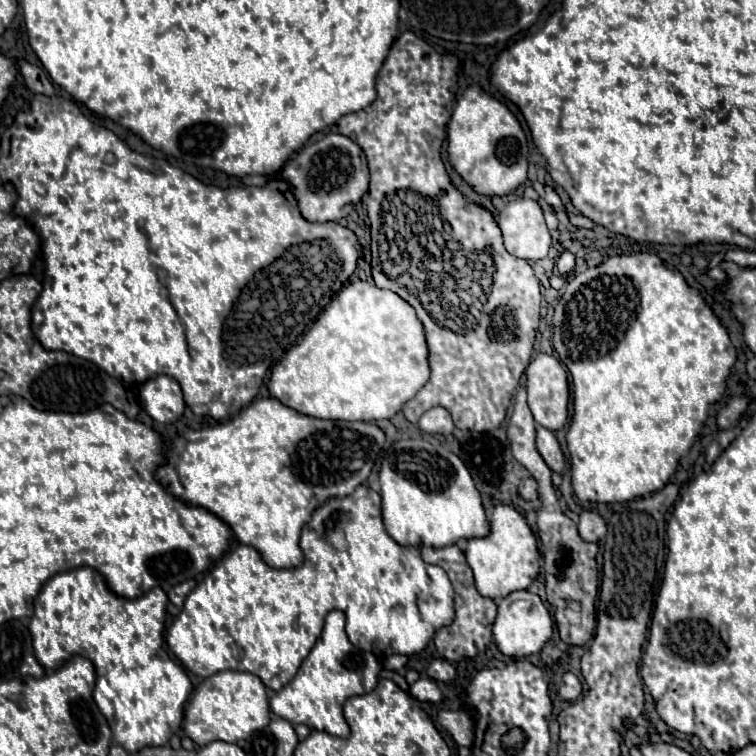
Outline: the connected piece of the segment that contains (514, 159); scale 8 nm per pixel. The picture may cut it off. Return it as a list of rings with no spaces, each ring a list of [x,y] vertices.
[[[469,87],[451,115],[451,121],[447,125],[447,153],[451,167],[461,175],[461,179],[465,179],[465,183],[473,187],[473,191],[485,197],[509,195],[527,179],[527,137],[517,117],[509,111],[507,105],[483,93],[479,87]]]

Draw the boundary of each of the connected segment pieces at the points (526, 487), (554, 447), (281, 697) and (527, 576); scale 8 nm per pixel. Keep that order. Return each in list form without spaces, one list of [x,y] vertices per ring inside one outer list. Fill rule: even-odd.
[[[529,477],[529,479],[523,479],[519,483],[519,495],[525,499],[525,501],[537,501],[537,483]]]
[[[537,425],[537,441],[535,443],[537,443],[539,455],[549,465],[549,469],[557,471],[557,473],[563,473],[565,459],[563,459],[563,453],[561,453],[561,447],[559,447],[555,435],[549,429]]]
[[[331,611],[325,617],[321,643],[317,643],[305,657],[295,679],[269,699],[271,711],[289,723],[303,723],[311,729],[325,731],[335,737],[347,737],[349,725],[343,717],[343,703],[347,697],[369,693],[377,685],[379,671],[381,663],[377,657],[353,655],[353,645],[345,633],[345,613]]]
[[[497,505],[489,517],[489,535],[467,539],[465,559],[473,571],[475,587],[489,599],[503,599],[513,591],[527,589],[539,573],[537,539],[523,515],[511,505]]]

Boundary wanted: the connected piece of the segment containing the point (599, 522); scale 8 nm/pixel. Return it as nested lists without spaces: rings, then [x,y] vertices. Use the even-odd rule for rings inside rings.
[[[583,511],[579,516],[579,535],[589,541],[595,543],[599,539],[603,539],[607,533],[607,525],[605,521],[597,515],[595,511]]]

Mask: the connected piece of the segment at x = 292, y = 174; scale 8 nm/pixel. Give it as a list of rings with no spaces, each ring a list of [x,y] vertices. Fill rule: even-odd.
[[[329,133],[321,141],[303,147],[281,171],[281,179],[293,185],[293,195],[297,199],[303,219],[311,223],[339,221],[343,207],[349,203],[359,203],[367,193],[369,171],[363,151],[349,137],[339,133]]]

